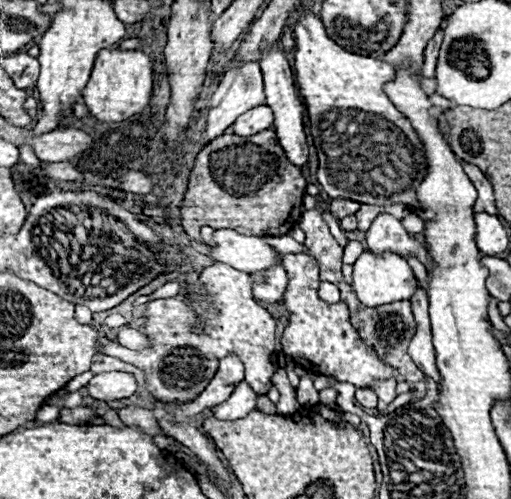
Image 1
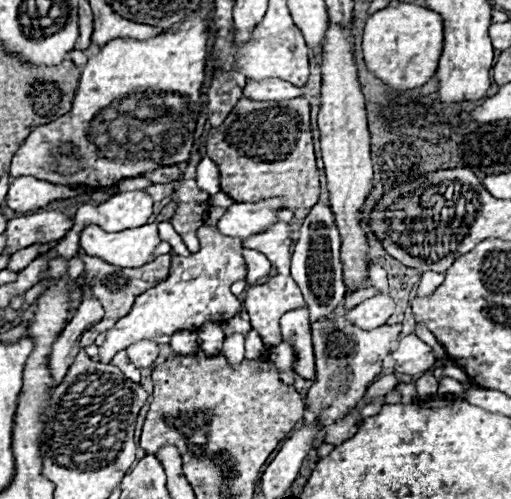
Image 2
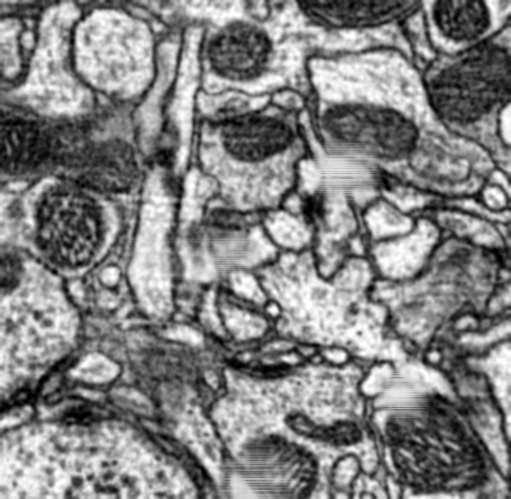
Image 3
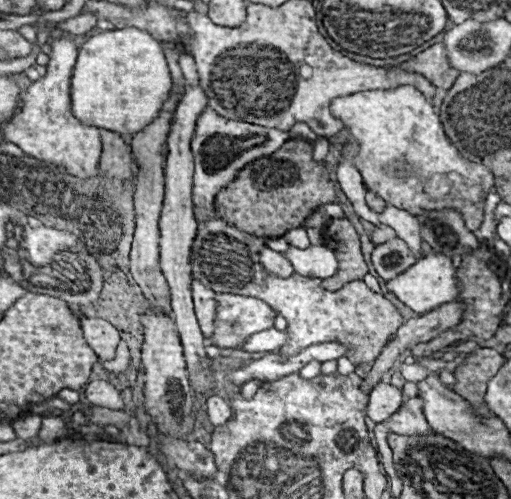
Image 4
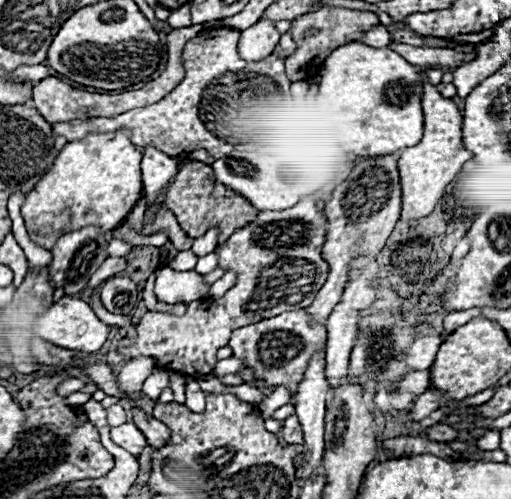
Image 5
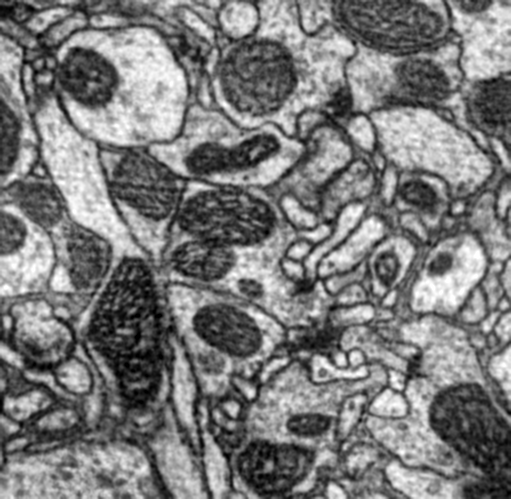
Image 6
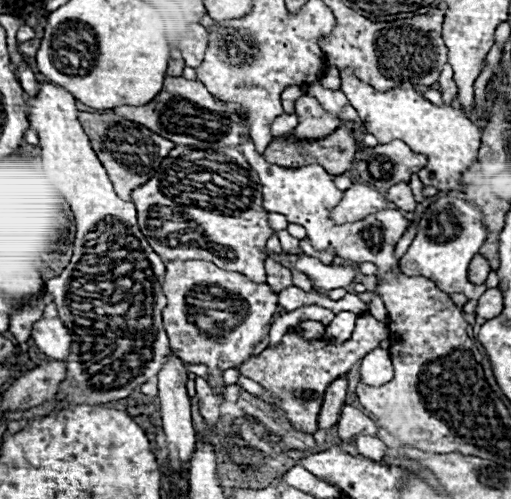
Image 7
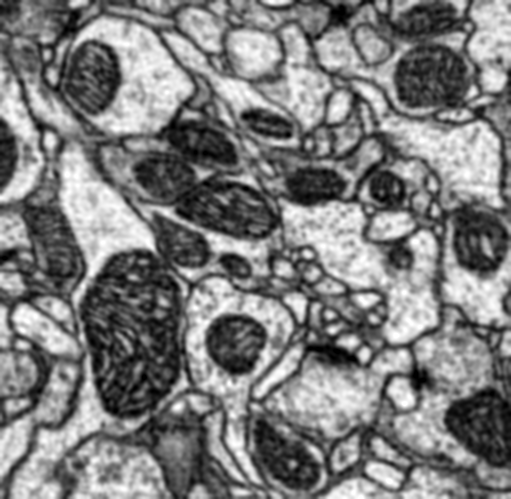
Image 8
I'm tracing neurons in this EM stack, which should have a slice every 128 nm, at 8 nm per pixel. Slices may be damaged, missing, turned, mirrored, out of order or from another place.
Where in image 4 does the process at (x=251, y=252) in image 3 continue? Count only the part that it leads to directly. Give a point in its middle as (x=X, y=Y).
(x=273, y=262)

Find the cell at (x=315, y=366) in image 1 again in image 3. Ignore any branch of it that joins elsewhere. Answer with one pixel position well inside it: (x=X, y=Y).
(x=327, y=317)

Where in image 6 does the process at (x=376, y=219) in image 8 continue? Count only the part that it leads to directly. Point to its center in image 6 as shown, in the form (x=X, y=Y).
(x=346, y=259)

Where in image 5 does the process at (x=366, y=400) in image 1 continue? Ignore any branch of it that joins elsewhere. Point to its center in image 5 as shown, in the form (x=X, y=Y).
(x=129, y=436)

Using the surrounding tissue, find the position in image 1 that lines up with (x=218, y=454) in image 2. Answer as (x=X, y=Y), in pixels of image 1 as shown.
(x=300, y=494)

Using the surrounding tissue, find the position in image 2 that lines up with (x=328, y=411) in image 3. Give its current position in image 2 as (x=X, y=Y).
(x=184, y=392)

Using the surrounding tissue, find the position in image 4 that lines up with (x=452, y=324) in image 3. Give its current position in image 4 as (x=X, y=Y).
(x=452, y=355)

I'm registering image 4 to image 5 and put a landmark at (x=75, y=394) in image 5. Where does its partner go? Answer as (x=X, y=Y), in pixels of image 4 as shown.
(x=438, y=358)

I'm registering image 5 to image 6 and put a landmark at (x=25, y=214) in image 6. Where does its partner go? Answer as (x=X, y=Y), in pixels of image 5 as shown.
(x=484, y=211)

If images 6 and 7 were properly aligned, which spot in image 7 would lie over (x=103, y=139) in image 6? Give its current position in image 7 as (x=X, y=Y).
(x=84, y=101)

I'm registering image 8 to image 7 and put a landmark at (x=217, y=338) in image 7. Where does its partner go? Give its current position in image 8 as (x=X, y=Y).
(x=234, y=362)

